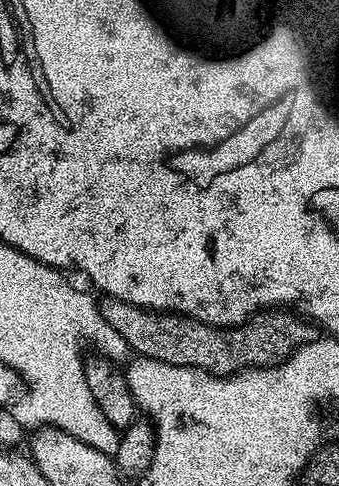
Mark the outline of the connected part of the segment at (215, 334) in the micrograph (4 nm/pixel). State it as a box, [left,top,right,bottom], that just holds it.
[100,297,323,377]

